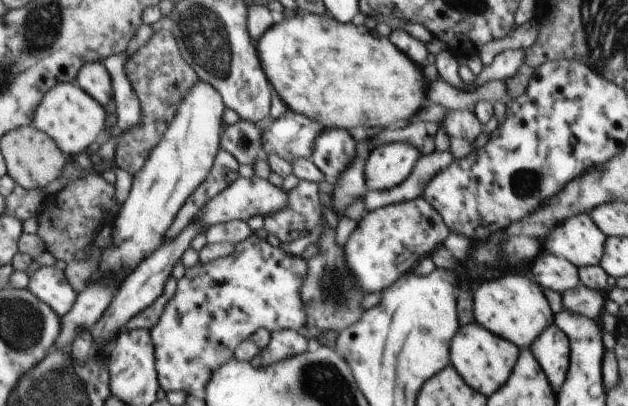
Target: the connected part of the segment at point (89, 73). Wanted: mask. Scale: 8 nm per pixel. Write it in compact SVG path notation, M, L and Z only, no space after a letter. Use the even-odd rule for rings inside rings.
M103 62L83 64L74 82L101 107L107 108L109 100L113 97L113 90L109 72L105 69Z

